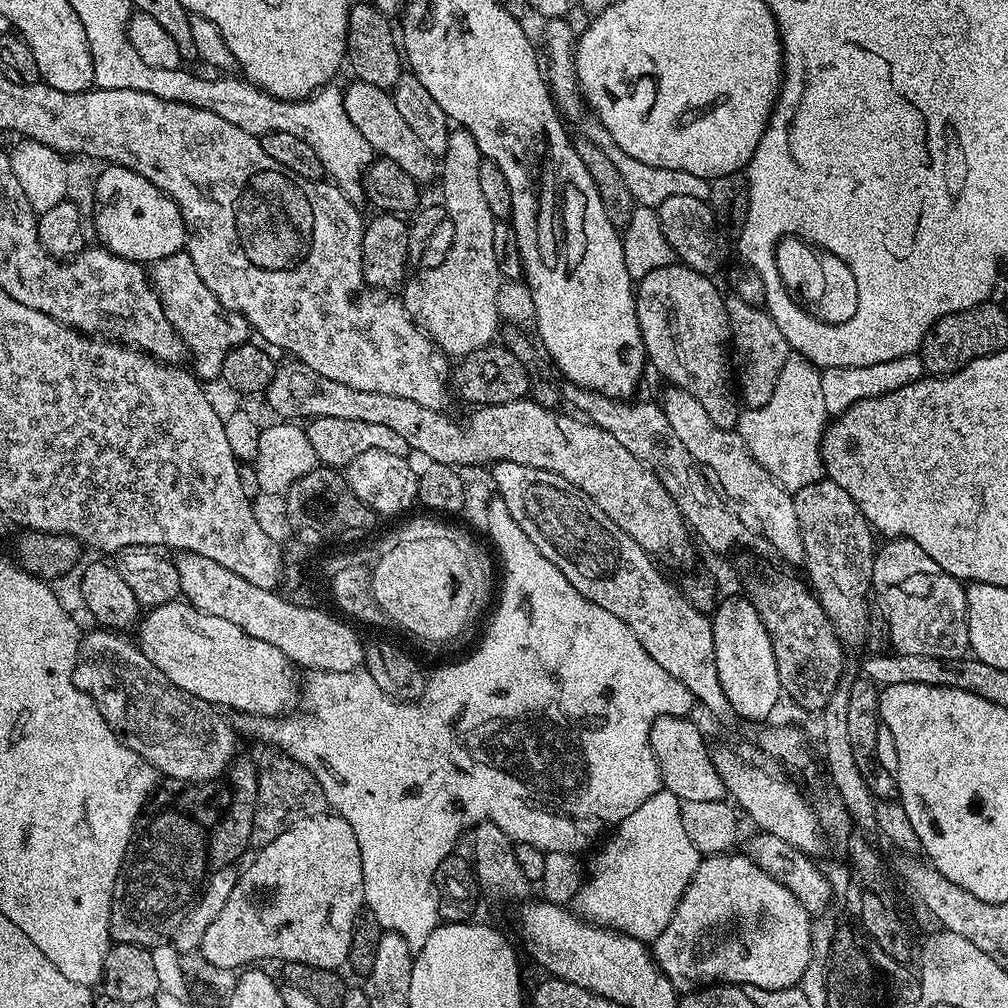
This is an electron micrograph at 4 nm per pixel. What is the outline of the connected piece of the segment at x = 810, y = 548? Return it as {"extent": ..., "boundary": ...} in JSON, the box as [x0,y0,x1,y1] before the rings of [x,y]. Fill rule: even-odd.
{"extent":[794,478,877,649],"boundary":[[[825,478],[818,482],[810,482],[802,486],[802,490],[795,492],[794,499],[798,510],[798,526],[802,530],[802,542],[804,543],[802,568],[803,571],[808,571],[807,583],[815,592],[822,610],[826,610],[828,620],[845,649],[863,649],[868,642],[868,614],[870,611],[868,596],[873,595],[872,571],[877,549],[877,545],[872,544],[874,529],[862,514],[862,510],[858,510],[850,494],[846,494],[846,490],[842,490],[842,486],[838,486],[838,482],[833,480]]]}

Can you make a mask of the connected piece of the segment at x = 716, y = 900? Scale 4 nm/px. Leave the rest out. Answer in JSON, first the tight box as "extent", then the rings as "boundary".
{"extent":[654,854,813,990],"boundary":[[[740,854],[740,856],[732,855],[709,856],[698,866],[698,870],[694,874],[694,878],[686,886],[686,890],[682,894],[682,898],[666,926],[666,930],[662,930],[660,937],[654,941],[656,965],[660,967],[660,971],[666,974],[668,981],[678,990],[691,990],[697,986],[707,986],[717,982],[747,986],[748,988],[769,988],[770,990],[799,985],[804,979],[806,966],[812,961],[813,917],[802,906],[802,902],[798,902],[798,898],[794,898],[794,894],[790,890],[786,890],[786,886],[782,882],[770,878],[770,874],[766,874],[766,870],[759,868],[749,856],[746,854]]]}

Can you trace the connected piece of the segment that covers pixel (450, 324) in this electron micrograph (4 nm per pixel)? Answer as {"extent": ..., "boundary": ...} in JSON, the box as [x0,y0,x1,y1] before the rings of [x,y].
{"extent":[402,127,502,358],"boundary":[[[457,127],[449,131],[438,185],[440,184],[441,190],[444,191],[442,207],[448,211],[448,217],[454,226],[452,245],[435,268],[420,268],[417,276],[413,280],[411,277],[402,289],[404,308],[410,314],[410,318],[420,325],[420,330],[431,338],[432,343],[441,352],[452,358],[463,358],[474,350],[493,343],[497,339],[496,327],[499,326],[502,316],[502,310],[496,305],[502,277],[493,249],[494,226],[497,219],[490,214],[490,206],[486,206],[486,197],[482,195],[478,183],[478,166],[481,159],[478,142],[474,142],[474,138],[465,128]]]}

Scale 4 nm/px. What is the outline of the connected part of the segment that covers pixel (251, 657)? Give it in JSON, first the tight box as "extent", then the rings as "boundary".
{"extent":[138,599,297,718],"boundary":[[[175,599],[168,604],[159,604],[157,608],[148,608],[139,621],[139,632],[138,647],[142,654],[146,654],[170,682],[199,693],[200,698],[221,709],[233,708],[236,714],[279,718],[293,707],[291,704],[295,700],[297,703],[297,669],[284,657],[282,650],[270,646],[270,642],[262,642],[262,638],[246,634],[246,630],[234,626],[234,622],[226,622],[226,618],[214,618],[214,614],[206,614],[193,604]]]}

